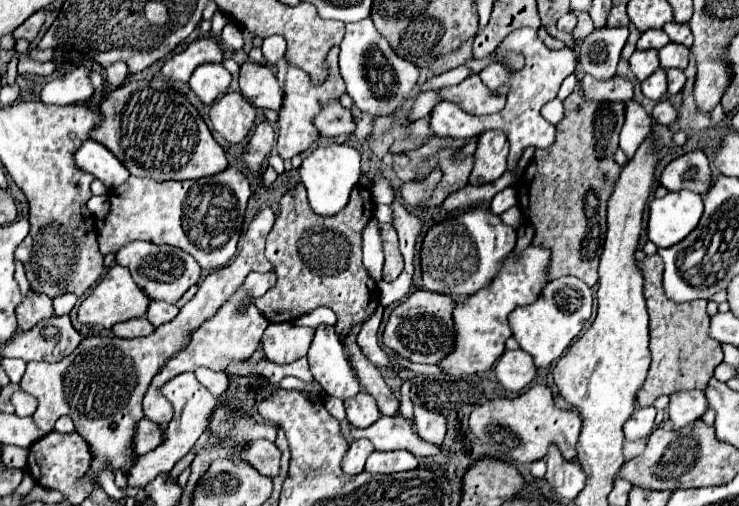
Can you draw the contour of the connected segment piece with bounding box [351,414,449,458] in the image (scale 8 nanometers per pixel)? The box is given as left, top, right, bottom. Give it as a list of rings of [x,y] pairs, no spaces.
[[[381,416],[369,428],[351,428],[353,438],[367,438],[373,442],[375,450],[409,450],[415,456],[437,456],[443,454],[449,458],[449,450],[445,446],[433,446],[419,438],[411,420],[403,416]]]

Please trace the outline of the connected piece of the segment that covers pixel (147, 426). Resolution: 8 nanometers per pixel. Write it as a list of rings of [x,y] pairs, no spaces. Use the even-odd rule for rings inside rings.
[[[141,418],[141,422],[137,422],[137,438],[133,438],[133,454],[141,456],[155,450],[161,438],[163,438],[161,428],[155,422]]]

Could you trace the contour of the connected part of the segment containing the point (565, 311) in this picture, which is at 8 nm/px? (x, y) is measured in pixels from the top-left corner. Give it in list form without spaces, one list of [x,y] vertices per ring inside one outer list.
[[[563,276],[549,282],[537,302],[513,310],[509,314],[509,324],[513,328],[513,336],[519,342],[519,346],[533,356],[535,366],[547,368],[551,362],[559,360],[571,346],[571,342],[579,336],[579,332],[583,330],[585,322],[591,316],[591,304],[593,296],[589,286],[573,276]]]

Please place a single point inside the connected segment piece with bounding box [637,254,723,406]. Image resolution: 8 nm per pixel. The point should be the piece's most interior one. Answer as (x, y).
(683, 357)

